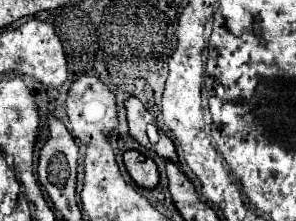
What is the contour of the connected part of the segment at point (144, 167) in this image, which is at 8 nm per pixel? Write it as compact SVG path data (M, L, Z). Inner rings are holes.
M126 151L124 153L124 163L126 169L130 173L130 177L134 179L134 183L142 189L154 189L158 183L158 167L156 163L140 153L140 151Z

